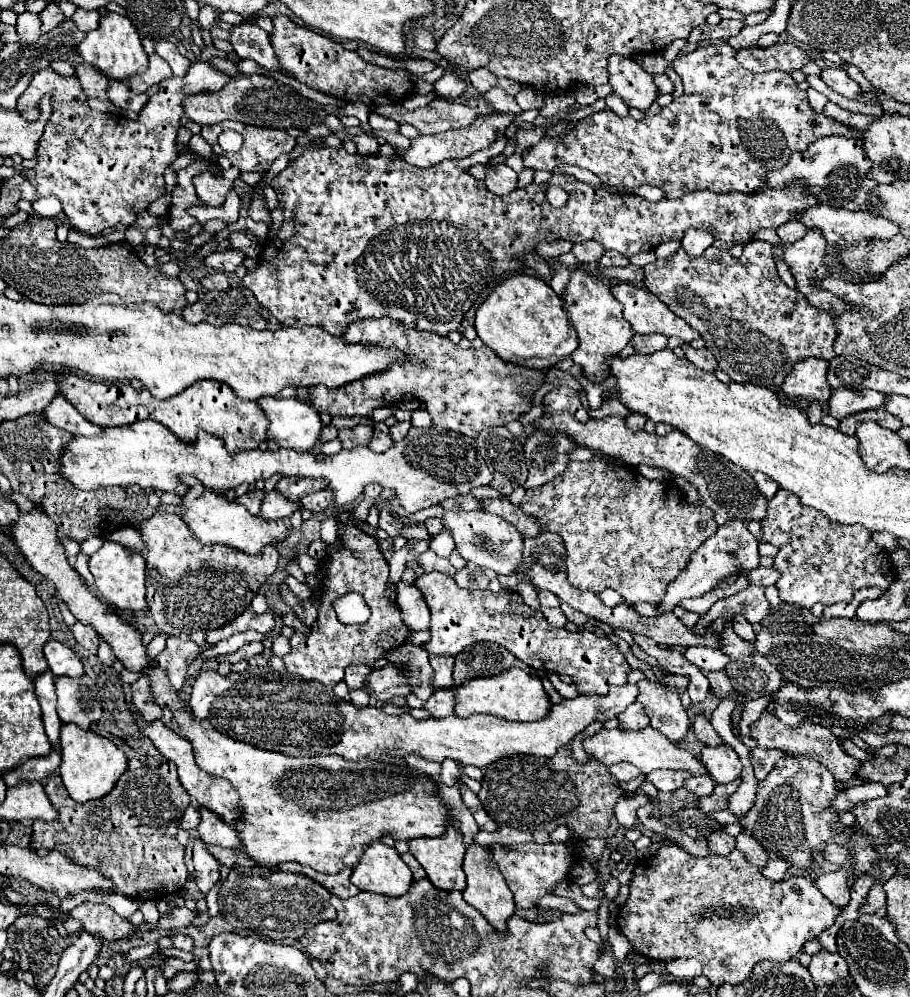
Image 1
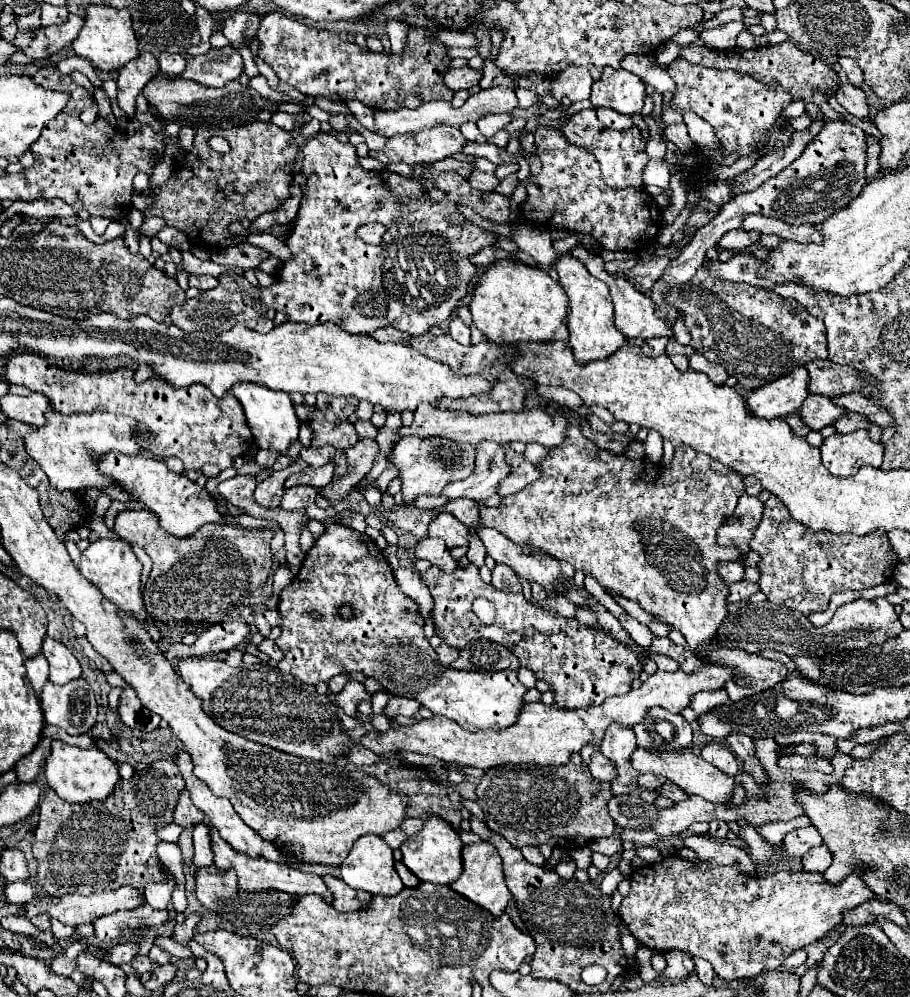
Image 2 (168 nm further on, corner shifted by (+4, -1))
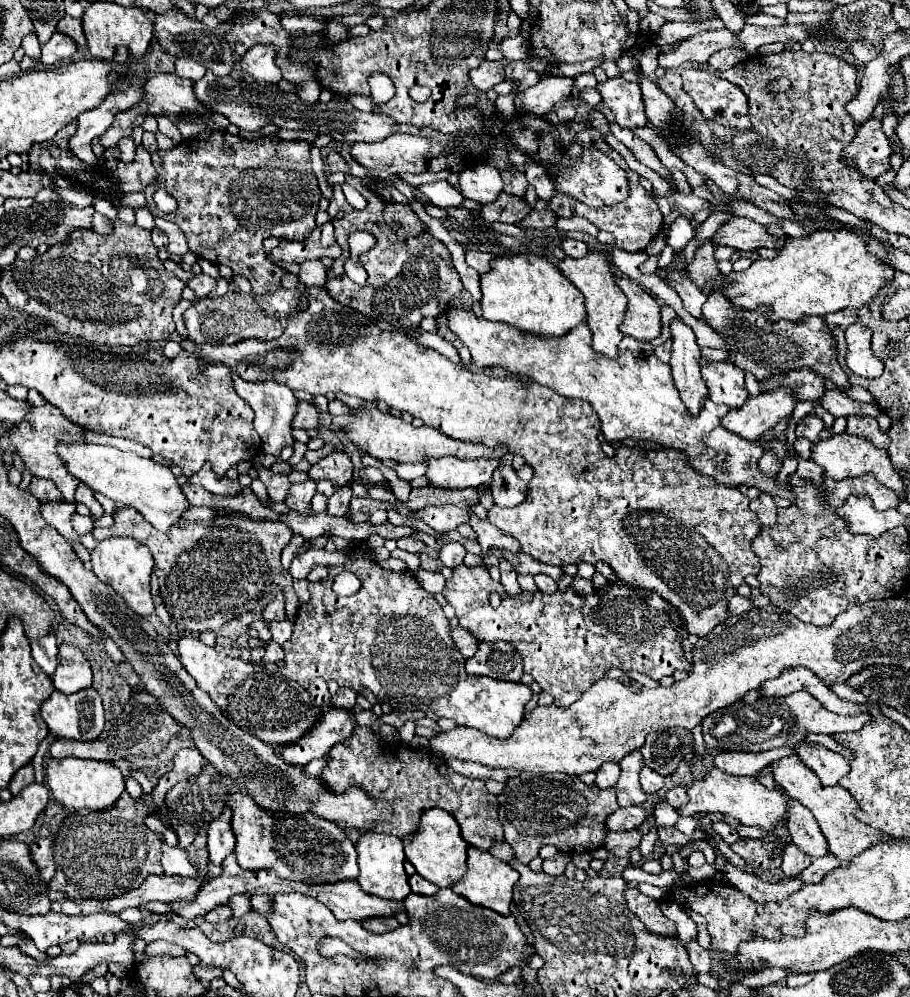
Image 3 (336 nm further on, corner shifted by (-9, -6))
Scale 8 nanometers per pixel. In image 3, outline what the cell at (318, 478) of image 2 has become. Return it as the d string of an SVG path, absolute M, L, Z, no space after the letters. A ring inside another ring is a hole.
M331 453L309 469L309 479L327 479L335 487L343 487L353 477L353 463L345 453Z

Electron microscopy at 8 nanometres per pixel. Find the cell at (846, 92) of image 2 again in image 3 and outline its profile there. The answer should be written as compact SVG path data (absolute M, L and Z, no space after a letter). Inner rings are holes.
M869 119L857 129L857 137L845 147L845 157L869 179L883 175L889 169L891 141L881 129L881 119Z

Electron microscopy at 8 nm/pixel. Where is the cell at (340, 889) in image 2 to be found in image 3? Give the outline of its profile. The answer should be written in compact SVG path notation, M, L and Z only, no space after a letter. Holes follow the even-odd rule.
M369 917L369 919L363 919L361 925L371 933L385 933L399 927L395 917Z

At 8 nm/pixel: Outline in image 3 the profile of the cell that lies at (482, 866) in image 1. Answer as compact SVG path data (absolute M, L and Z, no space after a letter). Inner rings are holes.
M469 847L469 851L467 851L467 867L469 869L467 869L465 877L461 881L457 881L451 889L475 905L493 909L501 915L509 915L509 907L511 907L511 899L513 899L513 887L519 879L519 873L513 867L509 867L505 861L493 857L489 851L481 851L475 847Z

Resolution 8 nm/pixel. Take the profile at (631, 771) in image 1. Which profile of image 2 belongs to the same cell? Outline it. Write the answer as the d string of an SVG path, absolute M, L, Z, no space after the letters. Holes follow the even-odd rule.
M596 750L590 758L588 770L592 772L594 778L598 778L600 782L610 782L616 776L616 768L612 766L612 762L608 762L608 758L604 758L604 754L600 750Z

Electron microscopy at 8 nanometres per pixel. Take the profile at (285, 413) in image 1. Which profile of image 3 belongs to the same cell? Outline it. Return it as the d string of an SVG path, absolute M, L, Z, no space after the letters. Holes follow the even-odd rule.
M233 373L233 385L235 385L237 395L241 399L245 399L251 405L251 409L255 411L253 429L261 437L261 449L265 453L271 453L271 455L279 457L285 447L293 447L293 443L295 443L293 419L297 415L297 403L299 403L295 393L283 383L277 383L277 381L255 381L253 383L253 381L241 379L235 373Z

